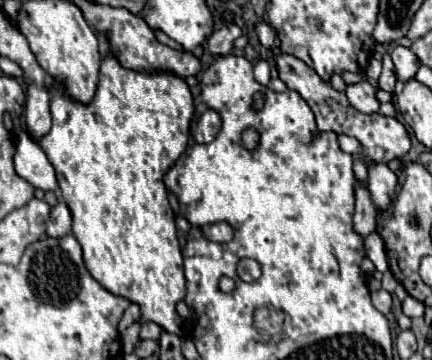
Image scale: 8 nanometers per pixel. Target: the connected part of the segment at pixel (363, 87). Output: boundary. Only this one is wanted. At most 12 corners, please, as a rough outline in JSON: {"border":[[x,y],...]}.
{"border":[[366,80],[348,84],[350,106],[374,114],[380,102]]}

